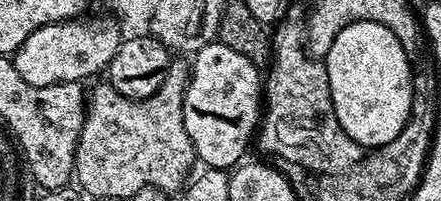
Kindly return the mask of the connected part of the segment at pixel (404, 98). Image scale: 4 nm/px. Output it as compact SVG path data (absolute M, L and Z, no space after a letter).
M353 22L332 40L324 57L332 104L340 128L363 148L377 148L396 140L410 119L414 102L411 55L387 26Z

